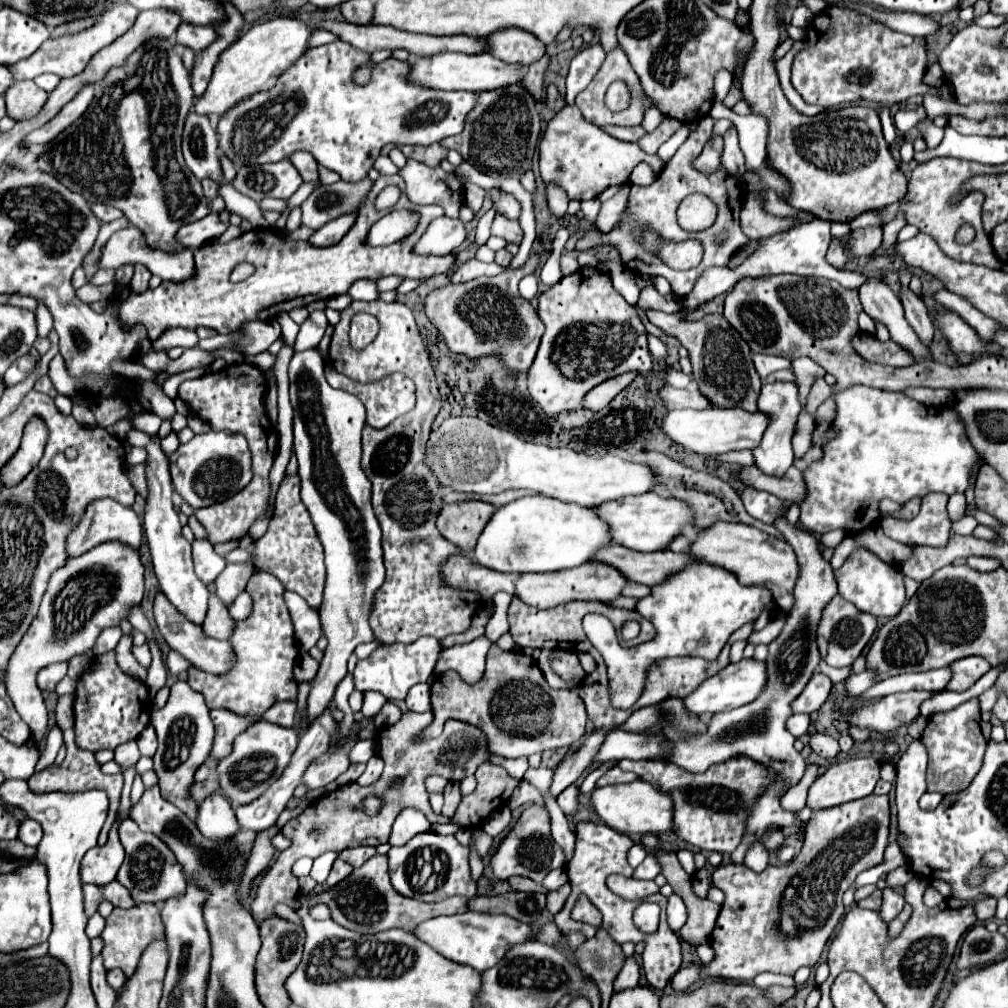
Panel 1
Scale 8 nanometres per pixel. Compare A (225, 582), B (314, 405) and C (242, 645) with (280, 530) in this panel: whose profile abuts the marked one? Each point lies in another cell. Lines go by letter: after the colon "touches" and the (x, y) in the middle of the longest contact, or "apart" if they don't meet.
A: touches (253, 563)
B: touches (317, 537)
C: touches (274, 576)

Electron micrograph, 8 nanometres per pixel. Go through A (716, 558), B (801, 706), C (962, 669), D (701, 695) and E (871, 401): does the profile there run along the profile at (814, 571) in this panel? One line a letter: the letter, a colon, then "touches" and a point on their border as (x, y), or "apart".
A: touches (798, 573)
B: touches (801, 692)
C: apart
D: touches (755, 698)
E: touches (808, 529)

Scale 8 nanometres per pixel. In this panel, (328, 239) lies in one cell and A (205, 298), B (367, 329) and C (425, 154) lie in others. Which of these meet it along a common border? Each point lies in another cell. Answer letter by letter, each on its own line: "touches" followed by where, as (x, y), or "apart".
A: touches (338, 241)
B: apart
C: apart

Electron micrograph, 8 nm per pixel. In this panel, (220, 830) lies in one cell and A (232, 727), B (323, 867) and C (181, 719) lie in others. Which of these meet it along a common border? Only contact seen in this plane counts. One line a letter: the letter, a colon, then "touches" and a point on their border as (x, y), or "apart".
A: apart
B: apart
C: touches (195, 812)

